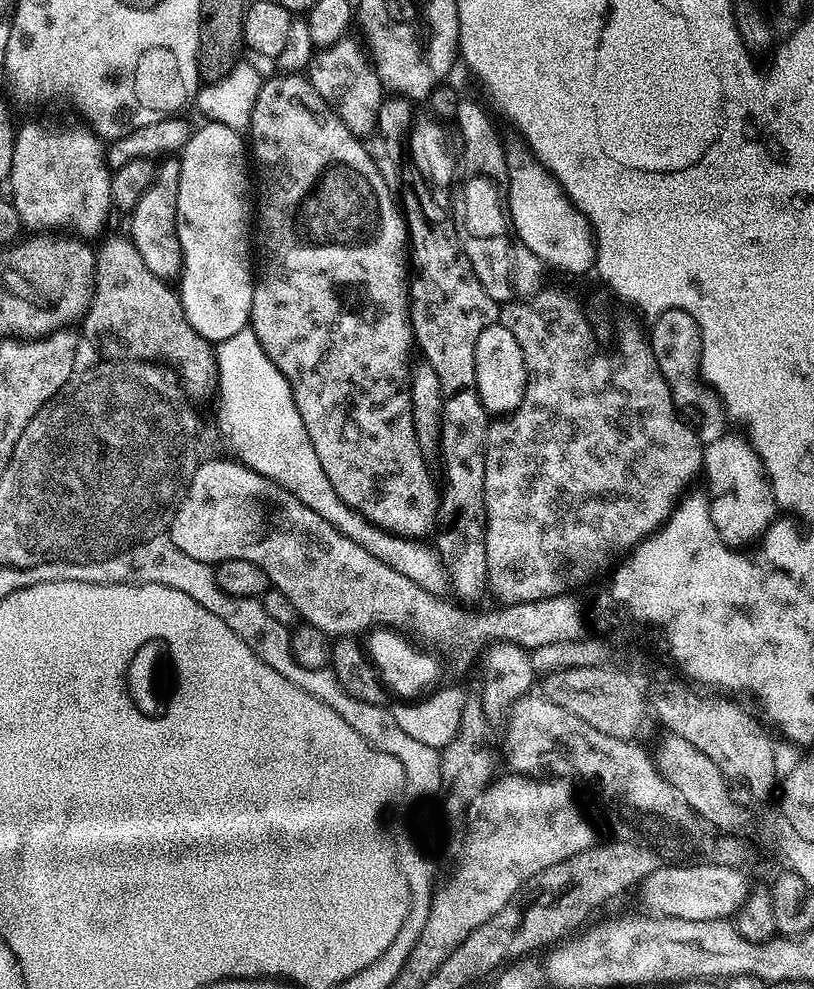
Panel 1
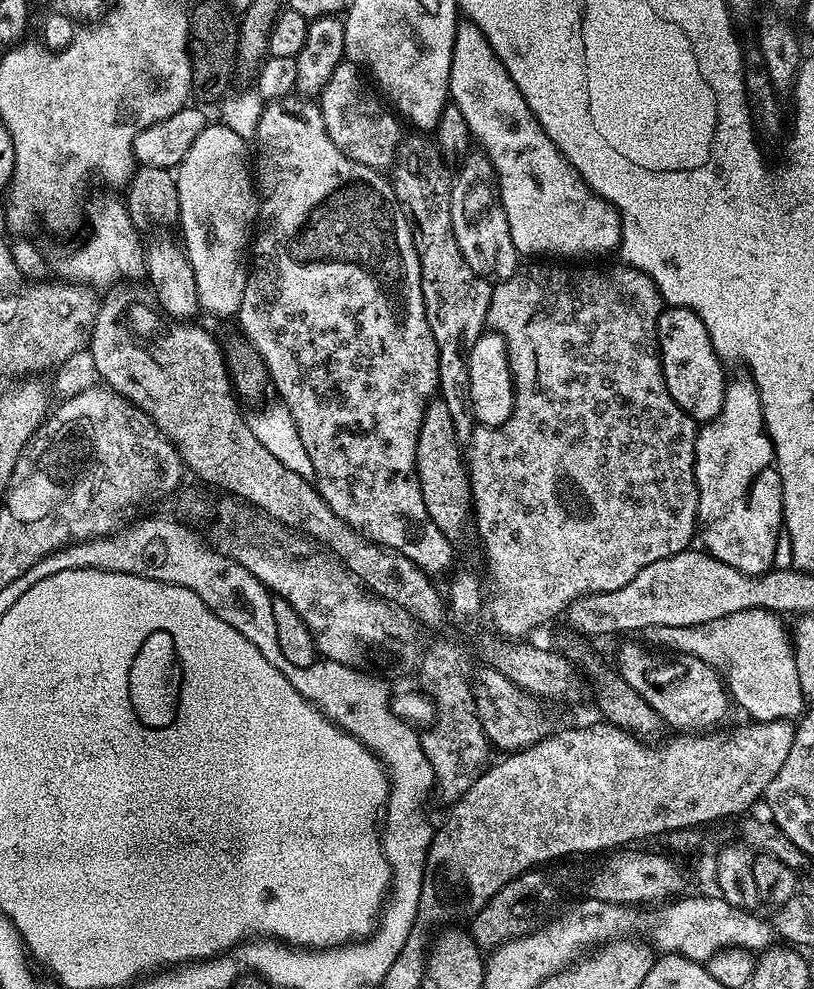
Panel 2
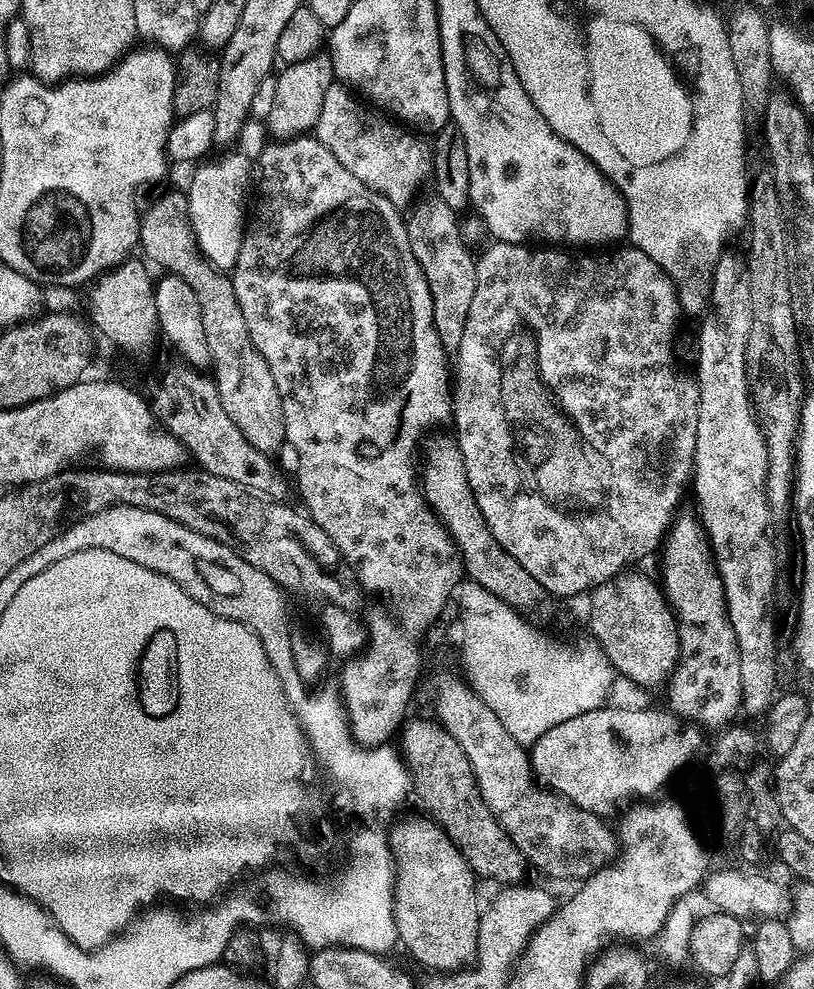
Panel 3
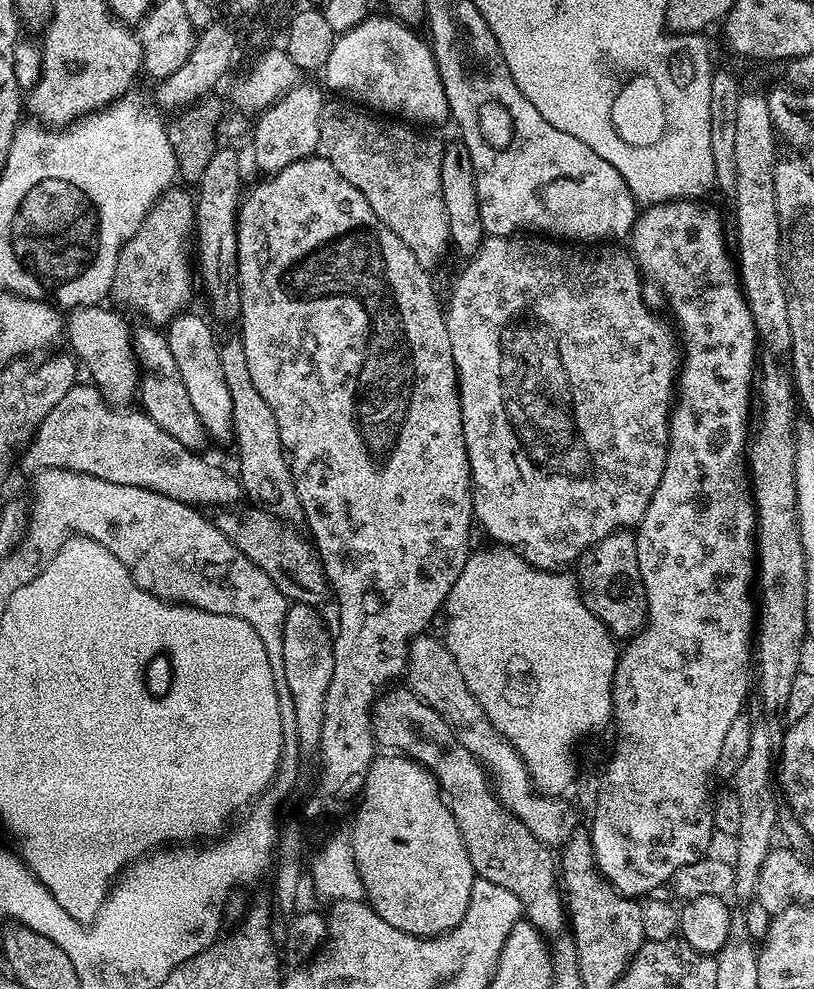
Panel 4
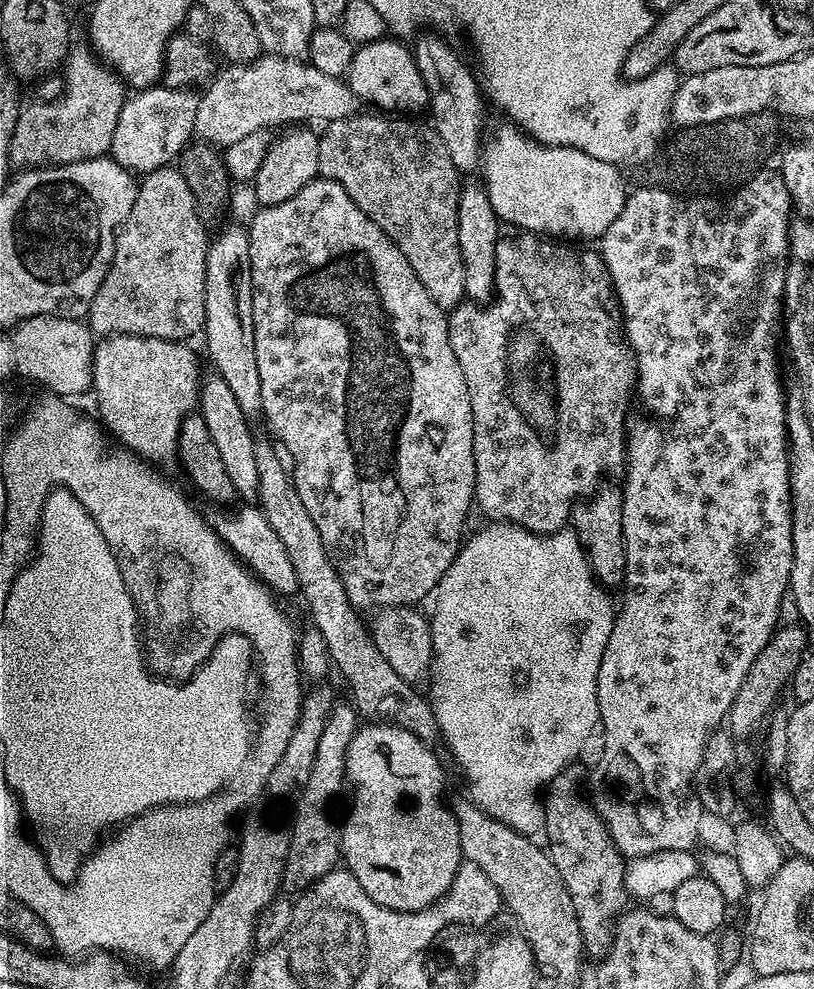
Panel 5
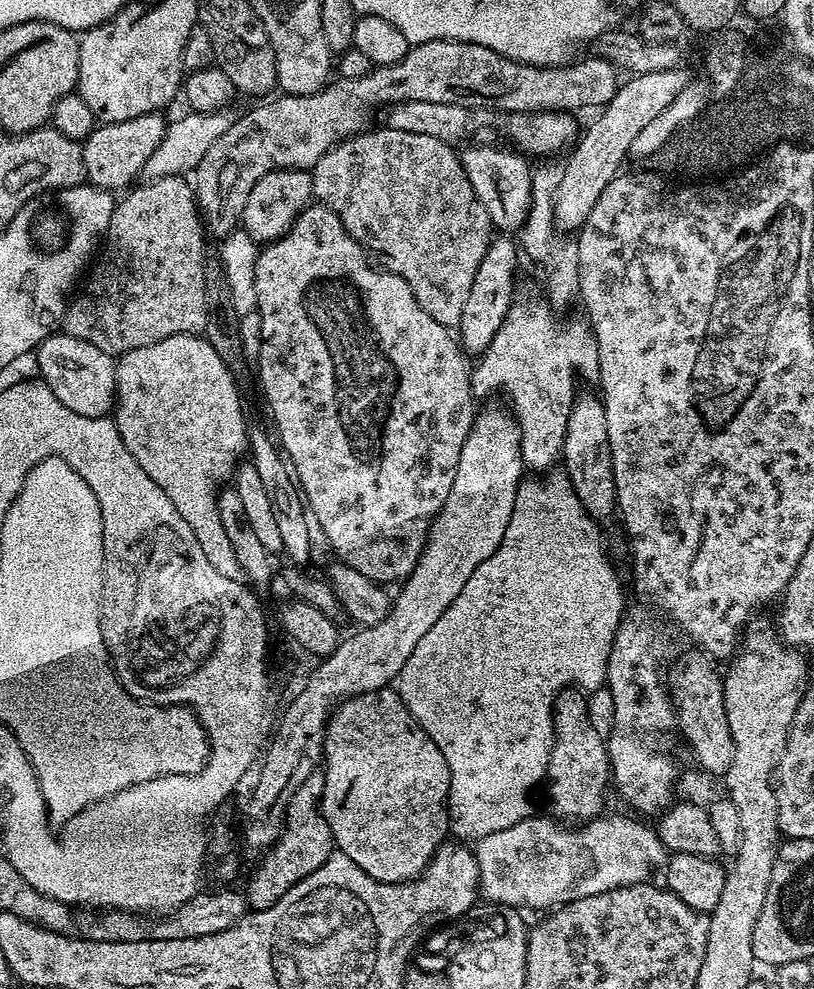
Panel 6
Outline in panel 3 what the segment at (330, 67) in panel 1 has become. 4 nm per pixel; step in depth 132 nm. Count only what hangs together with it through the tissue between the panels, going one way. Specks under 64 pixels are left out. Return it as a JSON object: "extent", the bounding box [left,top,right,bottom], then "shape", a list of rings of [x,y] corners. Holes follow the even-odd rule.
{"extent":[314,82,432,205],"shape":[[[333,82],[326,90],[326,98],[322,98],[322,114],[318,114],[314,129],[316,139],[342,162],[342,166],[346,166],[346,170],[350,170],[350,174],[354,174],[354,178],[358,178],[358,182],[382,194],[392,204],[411,205],[417,199],[416,191],[432,171],[431,147],[423,144],[420,141],[423,139],[407,127],[393,122],[367,103],[359,102],[364,103],[347,84]]]}

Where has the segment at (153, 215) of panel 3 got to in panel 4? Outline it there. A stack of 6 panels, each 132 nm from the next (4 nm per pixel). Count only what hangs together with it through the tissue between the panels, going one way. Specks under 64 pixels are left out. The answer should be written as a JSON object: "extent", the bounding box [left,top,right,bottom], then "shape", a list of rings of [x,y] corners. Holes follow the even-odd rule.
{"extent":[219,334,303,522],"shape":[[[232,334],[229,340],[221,339],[219,346],[222,375],[226,377],[226,386],[230,389],[230,402],[234,402],[232,433],[234,441],[236,440],[236,452],[240,455],[240,487],[247,498],[249,496],[252,499],[249,501],[255,507],[263,508],[285,522],[303,521],[302,502],[298,502],[298,490],[294,486],[289,457],[278,434],[278,422],[274,422],[274,410],[270,410],[270,406],[262,399],[262,394],[258,394],[254,381],[250,379],[244,342],[239,335]]]}

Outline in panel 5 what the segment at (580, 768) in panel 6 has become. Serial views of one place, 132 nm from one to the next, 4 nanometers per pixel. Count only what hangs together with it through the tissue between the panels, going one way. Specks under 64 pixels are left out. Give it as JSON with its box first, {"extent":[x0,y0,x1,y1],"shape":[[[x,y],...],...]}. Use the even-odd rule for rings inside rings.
{"extent":[542,766,630,958],"shape":[[[569,766],[548,783],[542,796],[542,832],[543,835],[548,835],[547,851],[562,882],[566,882],[570,902],[574,902],[574,914],[578,914],[578,926],[582,930],[585,953],[589,957],[604,958],[611,953],[616,922],[630,904],[626,860],[614,846],[608,826],[600,813],[589,801],[588,804],[584,801],[584,796],[580,793],[580,776],[576,770],[575,767]]]}

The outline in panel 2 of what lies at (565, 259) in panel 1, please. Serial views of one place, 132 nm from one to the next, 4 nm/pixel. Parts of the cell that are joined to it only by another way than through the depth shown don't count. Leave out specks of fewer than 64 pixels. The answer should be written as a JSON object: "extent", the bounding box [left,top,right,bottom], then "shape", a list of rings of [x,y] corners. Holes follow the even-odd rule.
{"extent":[448,22,620,257],"shape":[[[460,22],[456,25],[456,37],[454,38],[454,50],[450,58],[450,86],[448,94],[451,103],[458,106],[458,110],[462,110],[462,115],[466,117],[466,126],[470,126],[473,141],[479,144],[479,147],[490,158],[494,170],[496,171],[496,184],[500,188],[500,201],[506,210],[506,222],[510,222],[510,238],[514,242],[517,253],[521,257],[536,257],[539,253],[547,250],[547,252],[600,252],[604,248],[619,248],[620,246],[620,216],[615,208],[605,203],[601,197],[592,193],[589,188],[584,185],[584,180],[577,175],[576,171],[568,165],[568,160],[554,146],[554,142],[550,142],[550,138],[542,130],[542,126],[534,118],[534,114],[530,110],[530,106],[526,106],[526,100],[523,94],[514,86],[514,82],[510,78],[507,71],[502,66],[499,57],[493,54],[493,50],[489,47],[487,40],[470,22]]]}

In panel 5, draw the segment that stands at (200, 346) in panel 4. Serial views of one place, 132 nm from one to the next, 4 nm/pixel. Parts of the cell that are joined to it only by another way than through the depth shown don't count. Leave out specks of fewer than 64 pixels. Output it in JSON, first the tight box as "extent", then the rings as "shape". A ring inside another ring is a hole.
{"extent":[198,374,258,502],"shape":[[[215,374],[205,375],[200,385],[200,399],[198,401],[198,415],[206,422],[206,430],[210,430],[210,438],[222,457],[226,466],[226,475],[230,482],[234,482],[237,497],[244,502],[256,500],[258,494],[258,464],[254,462],[254,446],[257,437],[252,436],[249,417],[242,414],[230,386],[222,382],[222,378]]]}

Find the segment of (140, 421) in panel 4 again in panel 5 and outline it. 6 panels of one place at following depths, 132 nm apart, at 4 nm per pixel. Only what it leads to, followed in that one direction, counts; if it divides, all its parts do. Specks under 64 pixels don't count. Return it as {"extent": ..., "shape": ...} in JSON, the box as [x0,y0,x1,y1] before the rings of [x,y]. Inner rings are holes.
{"extent":[210,507,299,597],"shape":[[[242,507],[244,508],[240,509],[236,514],[228,512],[232,510],[219,511],[222,513],[210,520],[213,531],[269,591],[278,596],[280,594],[295,597],[299,593],[299,586],[286,546],[279,541],[278,534],[270,526],[269,520],[260,511],[259,507]]]}

